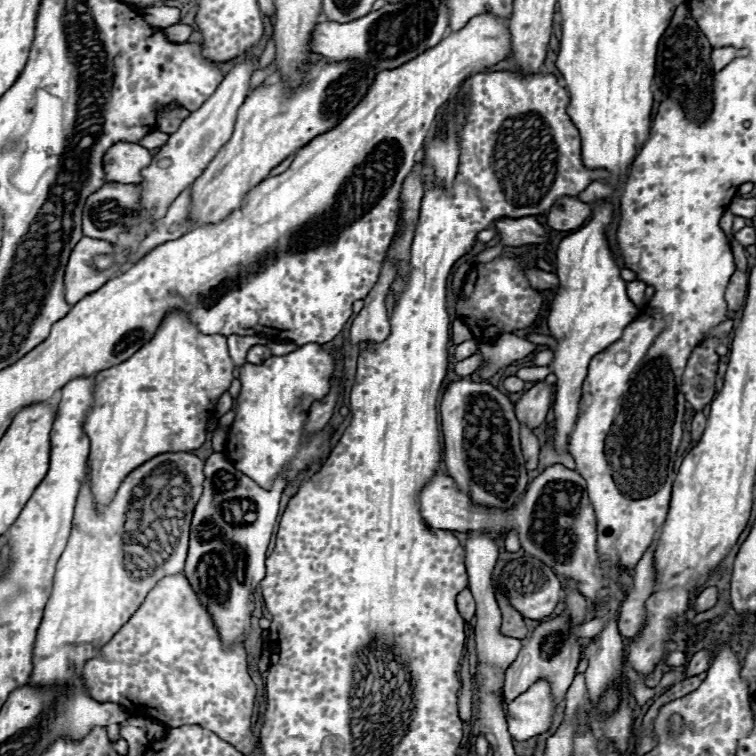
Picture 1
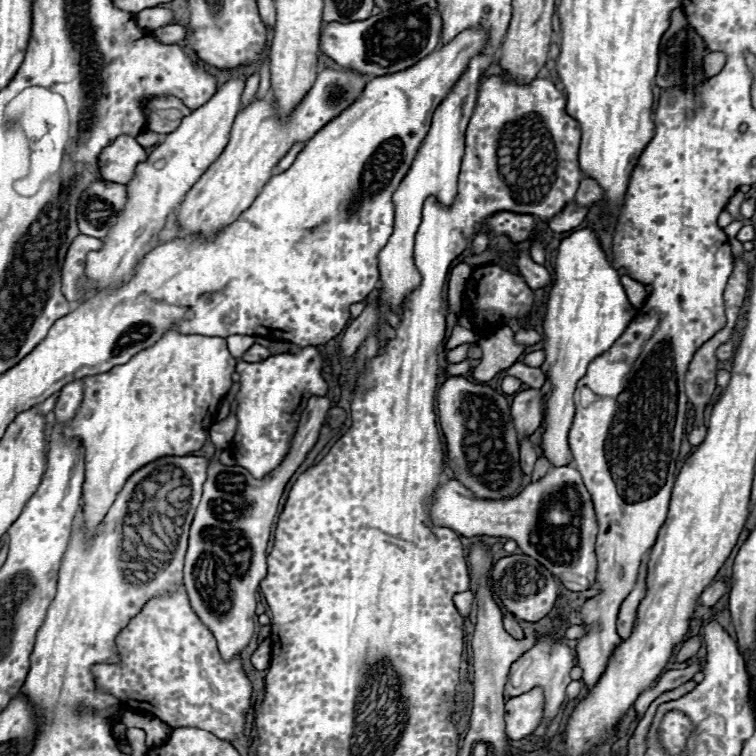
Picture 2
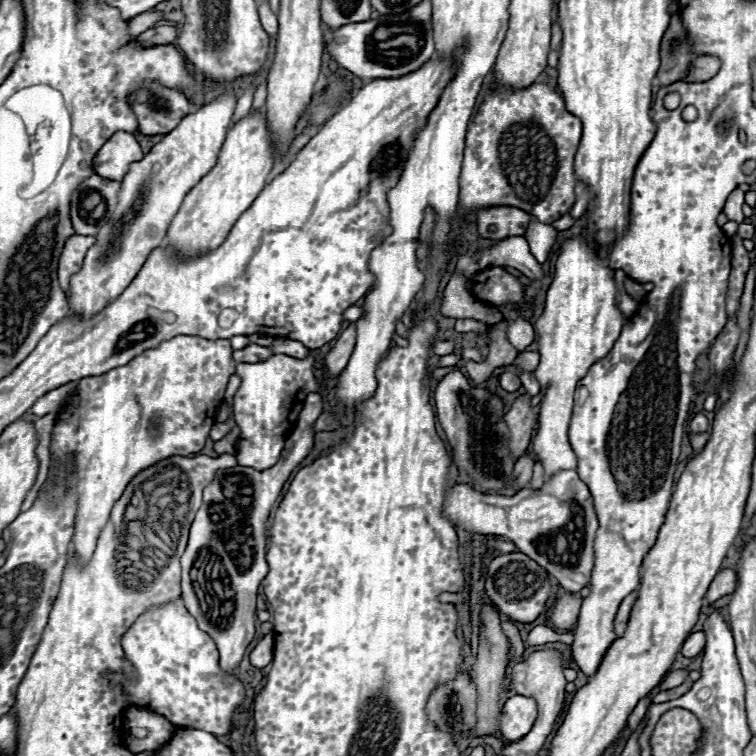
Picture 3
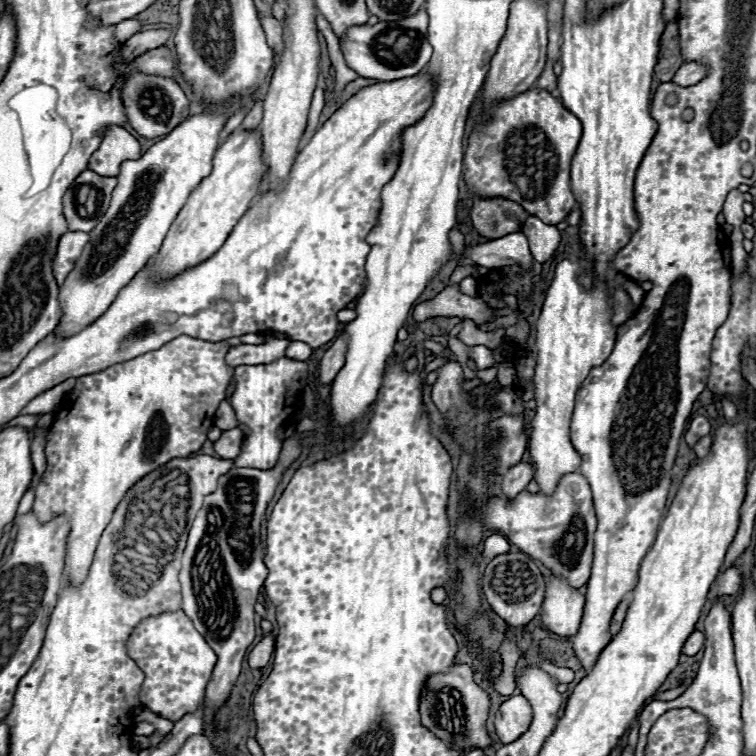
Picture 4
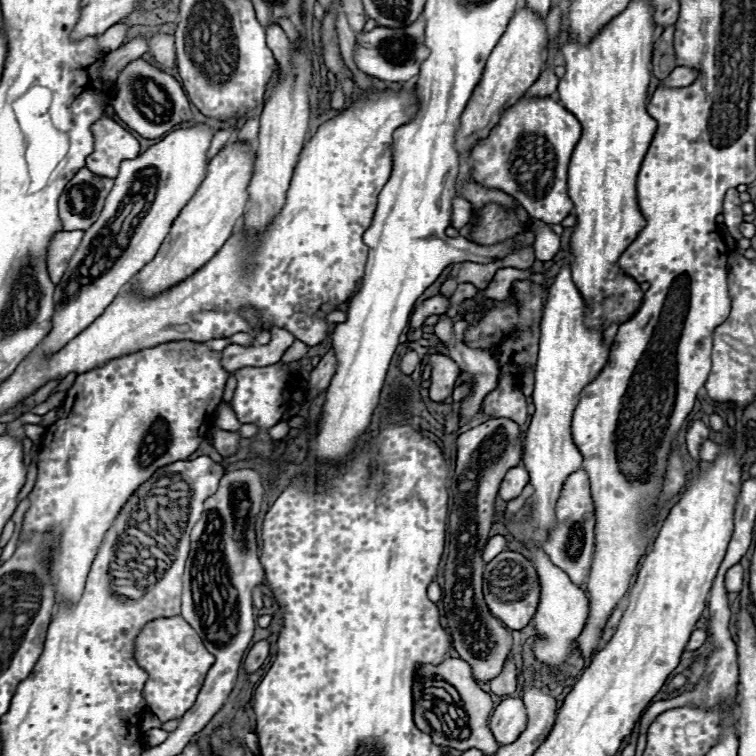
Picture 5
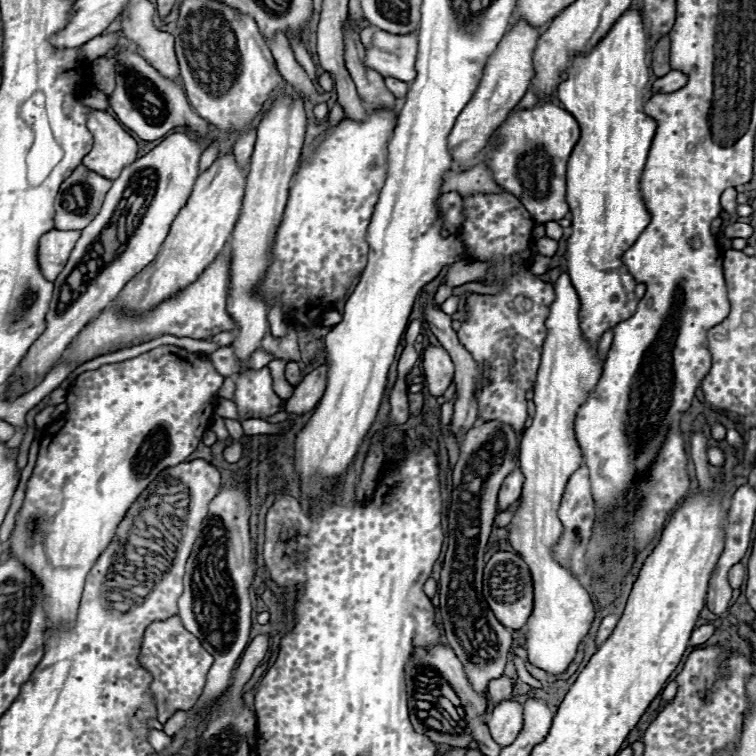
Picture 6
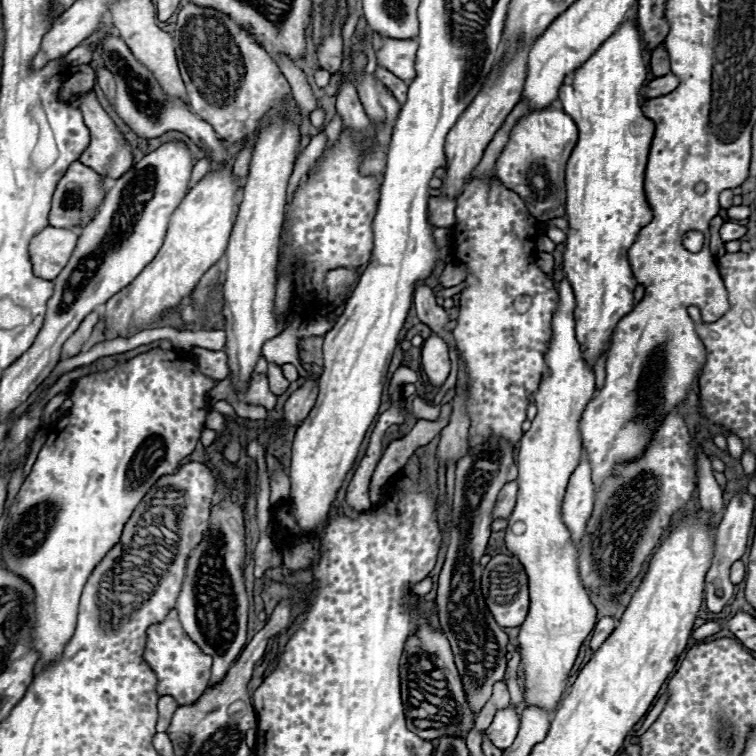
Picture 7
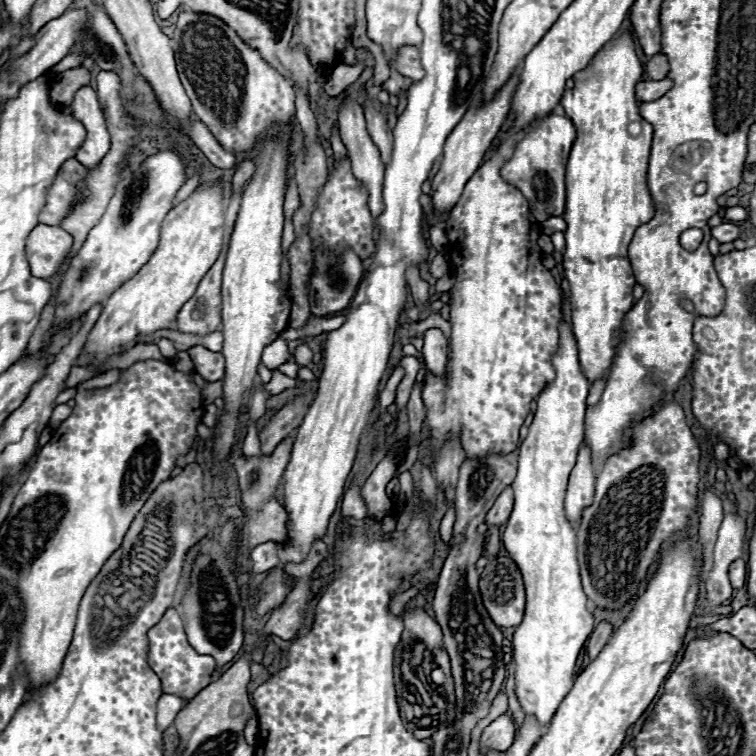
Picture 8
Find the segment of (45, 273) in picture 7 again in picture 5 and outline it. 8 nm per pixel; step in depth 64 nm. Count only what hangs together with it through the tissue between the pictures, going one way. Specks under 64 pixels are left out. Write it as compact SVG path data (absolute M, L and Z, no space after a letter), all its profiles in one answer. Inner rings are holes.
M72 230L72 232L56 232L48 244L48 252L46 252L46 268L48 268L48 276L54 284L60 282L68 260L72 258L72 254L76 252L76 248L80 246L84 232L82 230Z

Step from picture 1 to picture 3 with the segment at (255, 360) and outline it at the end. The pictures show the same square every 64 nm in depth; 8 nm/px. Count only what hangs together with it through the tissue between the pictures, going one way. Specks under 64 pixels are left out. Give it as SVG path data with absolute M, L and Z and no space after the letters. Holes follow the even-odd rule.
M248 344L246 348L242 350L234 350L232 352L232 358L236 362L246 362L246 364L252 364L252 362L264 362L272 356L272 346L258 346L258 344Z

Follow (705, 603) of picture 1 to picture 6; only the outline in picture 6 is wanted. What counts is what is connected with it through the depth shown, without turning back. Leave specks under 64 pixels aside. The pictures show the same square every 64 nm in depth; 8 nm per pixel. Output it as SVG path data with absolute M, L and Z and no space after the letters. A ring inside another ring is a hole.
M734 564L730 570L730 586L740 588L744 582L744 576L746 576L746 568L742 564Z

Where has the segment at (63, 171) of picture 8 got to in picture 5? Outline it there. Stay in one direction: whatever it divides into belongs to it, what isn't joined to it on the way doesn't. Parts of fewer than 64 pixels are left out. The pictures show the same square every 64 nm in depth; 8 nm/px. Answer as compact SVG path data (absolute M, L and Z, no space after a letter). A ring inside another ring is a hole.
M88 168L78 170L58 198L62 230L88 230L104 208L112 184L112 178L100 178Z

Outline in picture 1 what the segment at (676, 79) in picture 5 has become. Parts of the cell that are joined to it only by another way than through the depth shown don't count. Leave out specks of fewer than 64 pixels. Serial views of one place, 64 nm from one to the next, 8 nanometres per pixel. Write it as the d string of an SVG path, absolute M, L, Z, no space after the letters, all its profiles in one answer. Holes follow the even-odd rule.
M716 48L716 50L712 50L712 56L710 56L712 70L720 72L726 64L730 64L736 56L742 56L742 54L744 54L744 50L734 50L734 48Z

